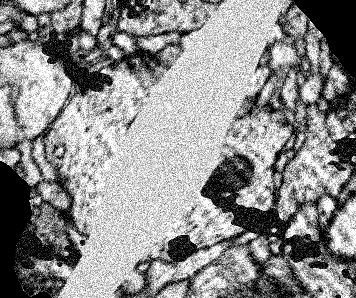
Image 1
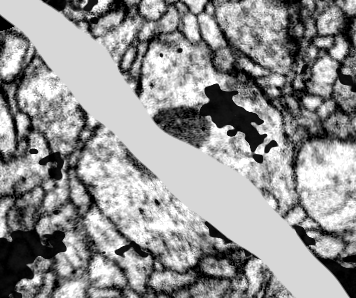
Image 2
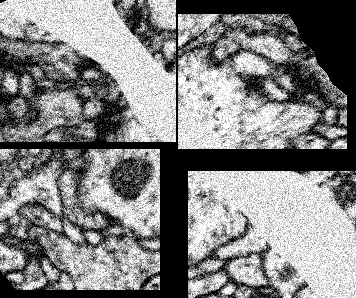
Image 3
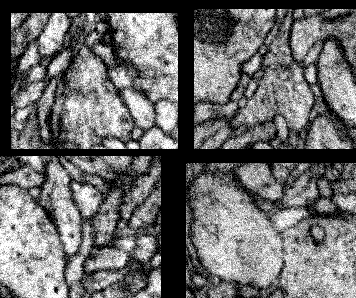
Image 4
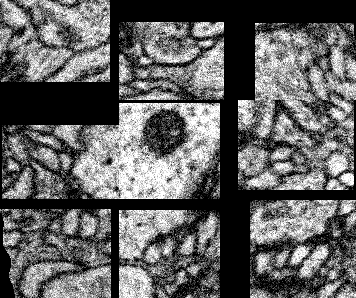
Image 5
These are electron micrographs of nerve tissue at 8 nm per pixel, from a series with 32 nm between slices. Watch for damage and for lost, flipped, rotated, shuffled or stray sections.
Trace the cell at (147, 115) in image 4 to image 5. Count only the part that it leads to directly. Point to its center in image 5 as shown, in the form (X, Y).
(282, 167)

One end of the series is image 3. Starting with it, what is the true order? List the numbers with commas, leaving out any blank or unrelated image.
3, 5, 1, 2, 4

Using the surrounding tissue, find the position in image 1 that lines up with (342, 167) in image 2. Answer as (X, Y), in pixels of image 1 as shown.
(37, 70)

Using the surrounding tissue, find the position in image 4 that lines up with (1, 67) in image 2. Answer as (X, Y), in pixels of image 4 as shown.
(329, 137)

